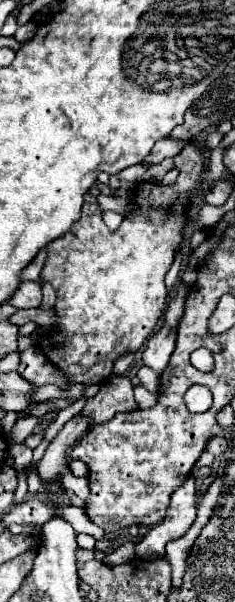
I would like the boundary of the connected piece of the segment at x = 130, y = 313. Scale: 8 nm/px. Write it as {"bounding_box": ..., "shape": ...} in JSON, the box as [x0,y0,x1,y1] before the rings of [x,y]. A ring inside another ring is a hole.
{"bounding_box":[40,143,202,383],"shape":[[[186,143],[174,157],[174,165],[180,171],[174,185],[140,183],[132,195],[134,207],[116,231],[100,223],[100,207],[86,193],[82,217],[68,233],[46,247],[48,257],[40,277],[56,289],[54,309],[60,317],[58,351],[48,351],[46,357],[68,375],[70,383],[102,383],[120,355],[138,351],[152,335],[168,299],[164,275],[184,241],[184,225],[188,223],[186,199],[202,183],[202,153],[200,143]]]}

